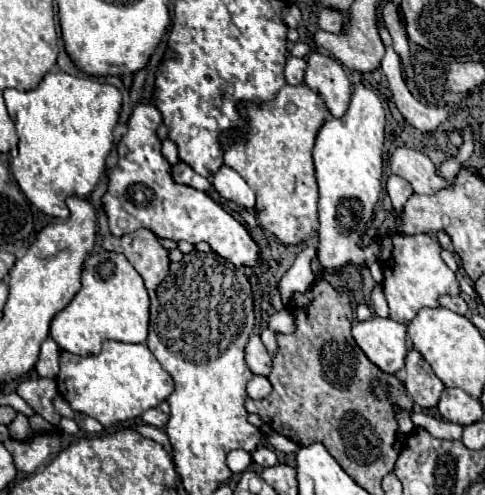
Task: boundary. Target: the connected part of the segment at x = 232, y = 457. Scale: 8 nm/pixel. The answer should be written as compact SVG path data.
M242 449L234 450L228 455L228 467L230 467L230 471L234 471L234 473L246 471L246 469L250 467L251 462L251 453Z

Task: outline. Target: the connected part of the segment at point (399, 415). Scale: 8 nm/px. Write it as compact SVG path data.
M398 409L398 411L396 411L396 419L398 419L398 425L400 425L400 431L398 431L398 433L402 433L402 435L408 435L408 433L414 429L414 425L412 425L412 419L408 417L408 413L406 413L406 411Z

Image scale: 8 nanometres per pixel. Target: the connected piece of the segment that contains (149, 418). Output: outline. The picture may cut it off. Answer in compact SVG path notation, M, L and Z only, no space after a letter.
M160 403L158 407L154 409L148 409L144 415L142 415L142 421L152 425L152 427L158 427L158 429L164 429L166 423L168 423L168 417L170 417L170 407L168 403Z

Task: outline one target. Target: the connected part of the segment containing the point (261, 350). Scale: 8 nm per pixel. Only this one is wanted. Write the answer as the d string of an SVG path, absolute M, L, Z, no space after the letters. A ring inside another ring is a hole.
M256 333L250 335L250 341L246 345L246 363L248 363L248 367L250 367L250 371L254 375L260 375L260 377L270 375L272 357L268 355L266 347L262 345L262 341L260 341L260 337Z

